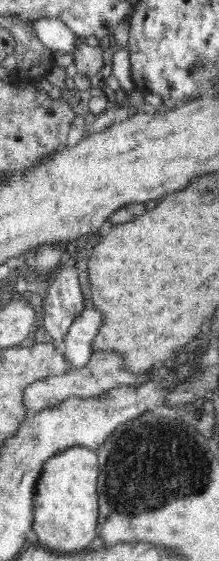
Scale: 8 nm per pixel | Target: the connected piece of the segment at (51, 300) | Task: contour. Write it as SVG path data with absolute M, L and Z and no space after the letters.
M75 266L62 267L53 273L52 281L42 296L42 326L46 328L55 344L61 347L74 319L84 311L84 297L78 282Z

